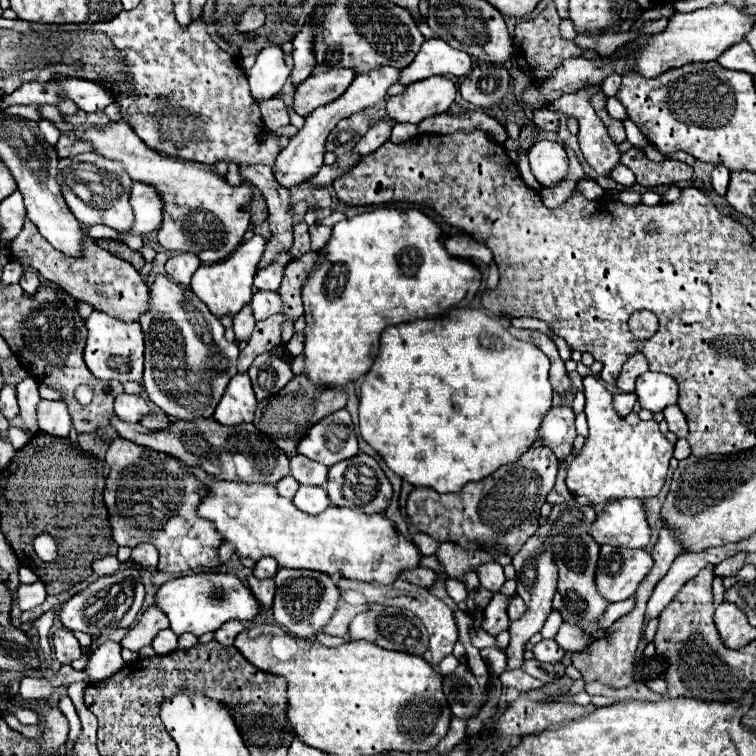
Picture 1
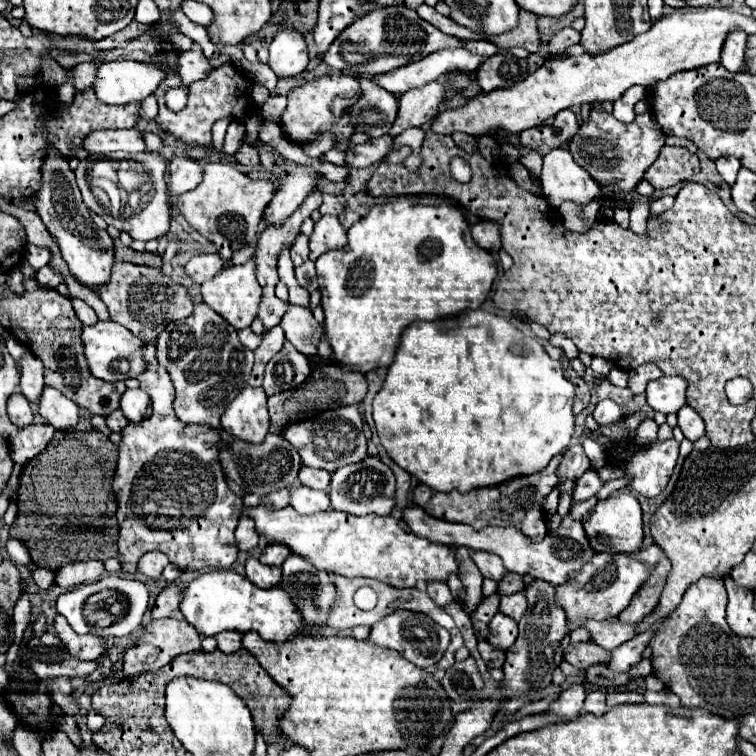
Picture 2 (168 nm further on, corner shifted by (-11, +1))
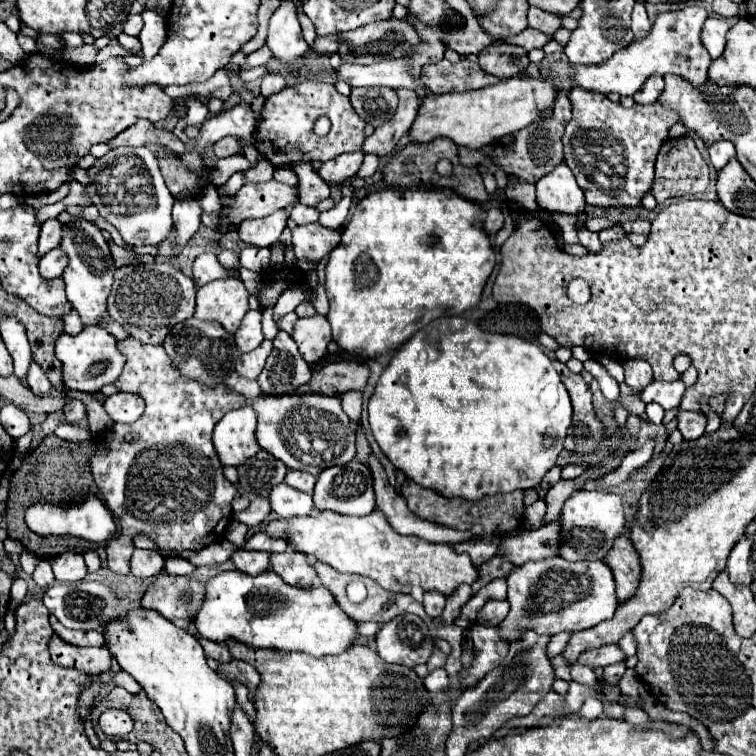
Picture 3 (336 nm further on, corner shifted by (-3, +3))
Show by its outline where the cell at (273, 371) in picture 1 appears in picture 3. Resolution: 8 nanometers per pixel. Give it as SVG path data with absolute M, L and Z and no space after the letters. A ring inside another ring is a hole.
M280 331L274 339L274 349L266 361L266 367L258 377L262 391L272 395L292 393L300 385L308 383L310 377L310 365L302 359L296 341L288 333Z

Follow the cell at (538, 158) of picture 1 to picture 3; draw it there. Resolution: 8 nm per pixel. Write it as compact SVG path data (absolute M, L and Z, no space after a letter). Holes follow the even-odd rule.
M562 163L548 177L542 177L536 183L536 203L540 209L550 213L580 215L586 207L582 189L576 185L572 171Z

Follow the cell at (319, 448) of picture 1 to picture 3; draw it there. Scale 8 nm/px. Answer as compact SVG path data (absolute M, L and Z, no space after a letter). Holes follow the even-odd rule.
M262 393L250 405L252 405L256 419L258 419L258 425L256 425L258 445L264 451L272 453L276 459L280 459L288 469L300 469L300 471L306 471L306 473L312 473L314 477L318 477L326 467L346 465L356 455L354 427L352 427L348 415L342 411L340 399L336 395L328 397L324 393L294 393L294 395Z

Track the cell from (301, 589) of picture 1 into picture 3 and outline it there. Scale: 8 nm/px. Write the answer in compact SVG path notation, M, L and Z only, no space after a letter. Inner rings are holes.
M284 551L270 555L270 567L288 583L296 587L310 587L316 583L316 571L308 565L306 555L298 551Z

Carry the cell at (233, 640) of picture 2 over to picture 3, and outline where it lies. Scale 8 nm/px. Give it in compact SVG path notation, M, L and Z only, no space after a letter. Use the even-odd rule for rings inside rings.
M200 637L200 645L204 647L206 657L212 657L214 661L220 661L220 663L228 663L228 661L232 661L230 651L226 649L226 645L222 645L222 643L214 643L214 641L208 641L208 639L204 639L204 637Z

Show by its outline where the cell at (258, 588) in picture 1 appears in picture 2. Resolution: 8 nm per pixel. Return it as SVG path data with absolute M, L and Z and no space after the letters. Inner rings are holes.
M250 557L246 561L246 577L258 585L260 589L268 589L268 587L276 587L282 581L282 571L280 567L264 567L258 559Z

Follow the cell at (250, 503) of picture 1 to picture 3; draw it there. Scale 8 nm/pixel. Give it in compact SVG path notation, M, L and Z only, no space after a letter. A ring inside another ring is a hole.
M374 509L370 515L362 517L346 517L322 511L316 517L308 515L278 519L268 525L266 533L270 537L288 541L300 553L316 555L318 561L340 573L366 575L388 591L410 593L414 585L420 585L424 591L452 595L458 585L472 585L478 579L478 569L468 555L458 555L450 545L444 543L428 543L414 535L406 537L396 533L380 509Z

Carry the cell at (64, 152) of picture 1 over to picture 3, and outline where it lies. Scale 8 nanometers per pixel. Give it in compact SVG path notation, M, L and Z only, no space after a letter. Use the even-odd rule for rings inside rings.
M144 119L138 121L136 125L128 127L124 133L120 133L120 137L114 137L112 141L108 141L108 145L112 147L120 147L120 145L130 145L130 147L142 147L142 145L164 145L164 131L156 129L156 137L154 137L154 123Z

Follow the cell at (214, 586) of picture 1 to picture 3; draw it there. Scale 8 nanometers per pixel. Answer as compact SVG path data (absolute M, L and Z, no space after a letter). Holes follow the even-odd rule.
M236 569L210 577L206 589L206 599L194 625L202 637L216 643L236 639L250 647L304 651L322 657L342 653L360 637L356 621L340 609L326 587L294 587L274 571L246 575Z

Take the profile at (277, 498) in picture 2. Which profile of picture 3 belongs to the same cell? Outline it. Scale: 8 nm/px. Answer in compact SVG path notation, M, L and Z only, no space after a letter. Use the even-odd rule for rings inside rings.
M258 497L258 499L254 499L254 501L248 505L248 509L240 511L240 513L236 515L236 519L238 519L240 523L244 523L246 527L256 527L256 525L260 525L268 515L270 515L270 501L268 501L268 497Z

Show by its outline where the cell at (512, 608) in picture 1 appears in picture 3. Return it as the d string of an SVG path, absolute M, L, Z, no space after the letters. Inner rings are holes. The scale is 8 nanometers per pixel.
M488 601L480 611L478 611L478 617L476 617L476 623L480 625L498 625L506 615L508 615L508 609L510 605L506 601Z

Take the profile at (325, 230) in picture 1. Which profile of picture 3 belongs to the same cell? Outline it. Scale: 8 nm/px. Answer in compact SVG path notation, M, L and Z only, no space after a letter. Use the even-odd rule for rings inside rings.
M310 223L304 227L292 229L290 249L296 257L306 257L314 263L318 263L326 253L330 253L340 243L338 229L330 231L320 227L318 223Z

